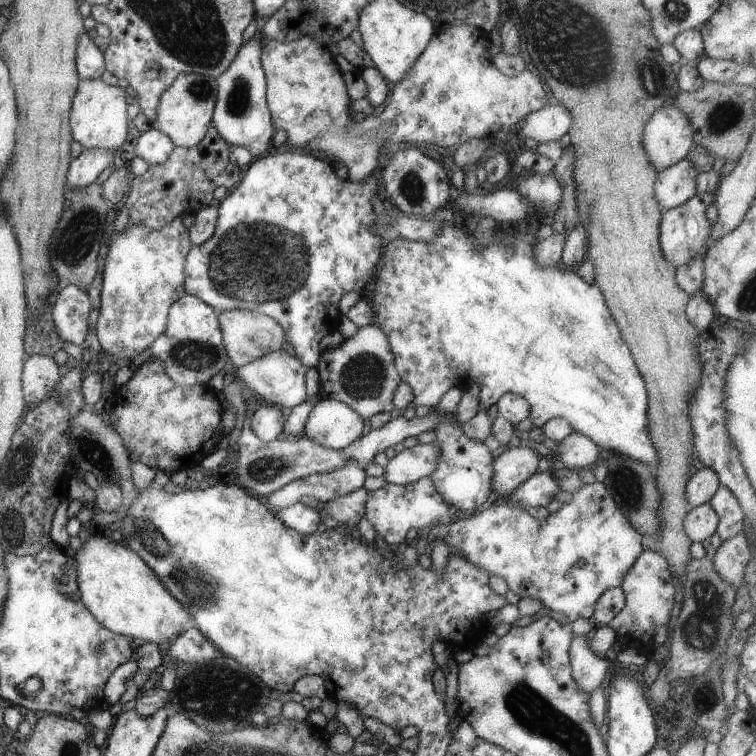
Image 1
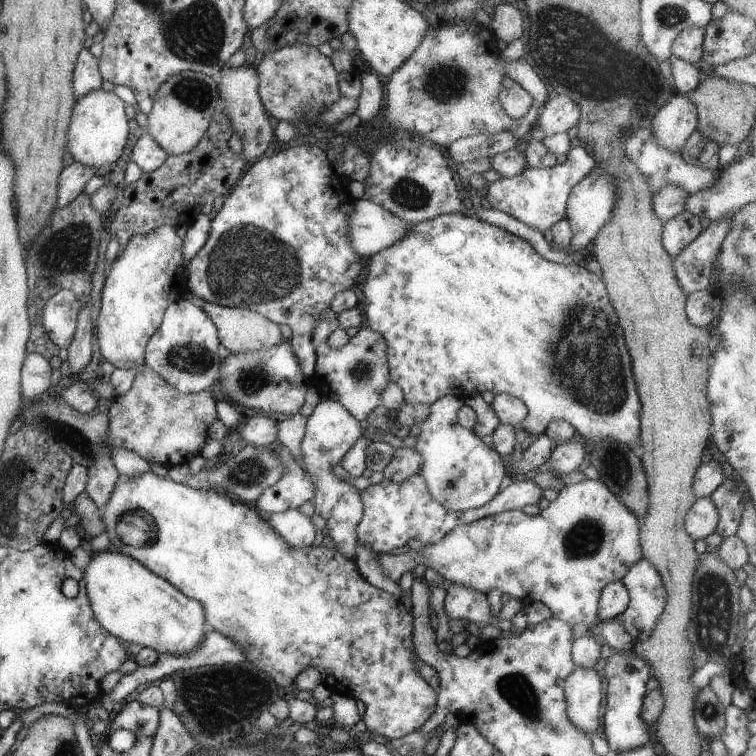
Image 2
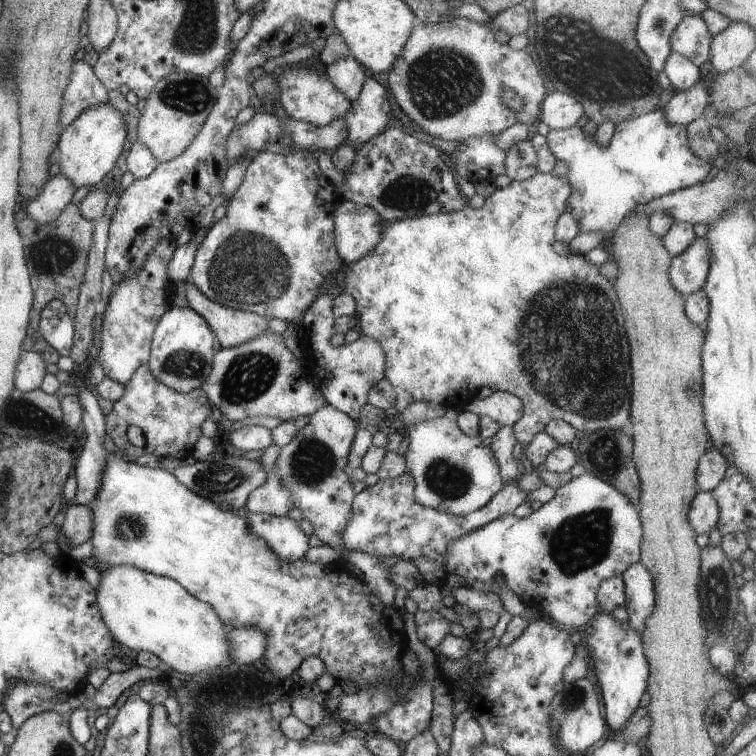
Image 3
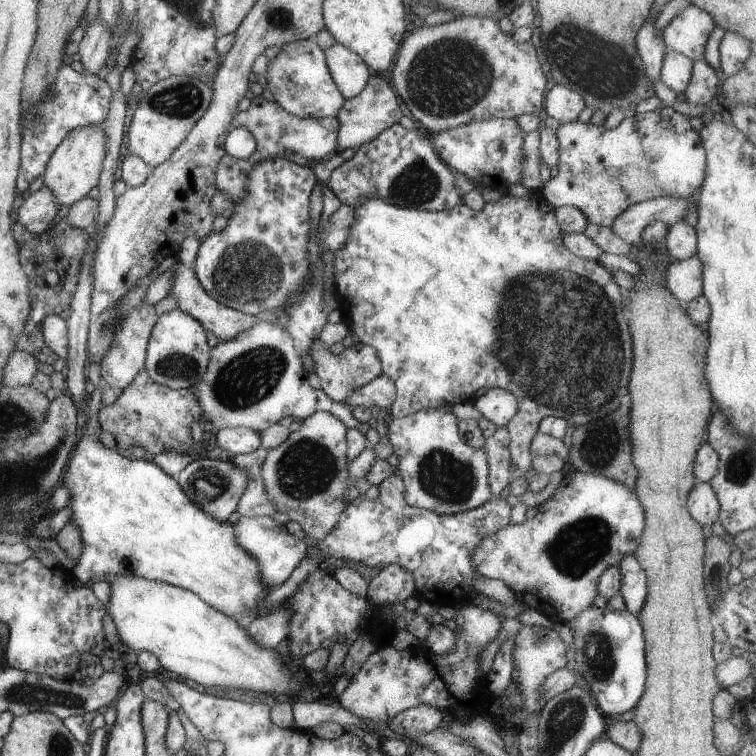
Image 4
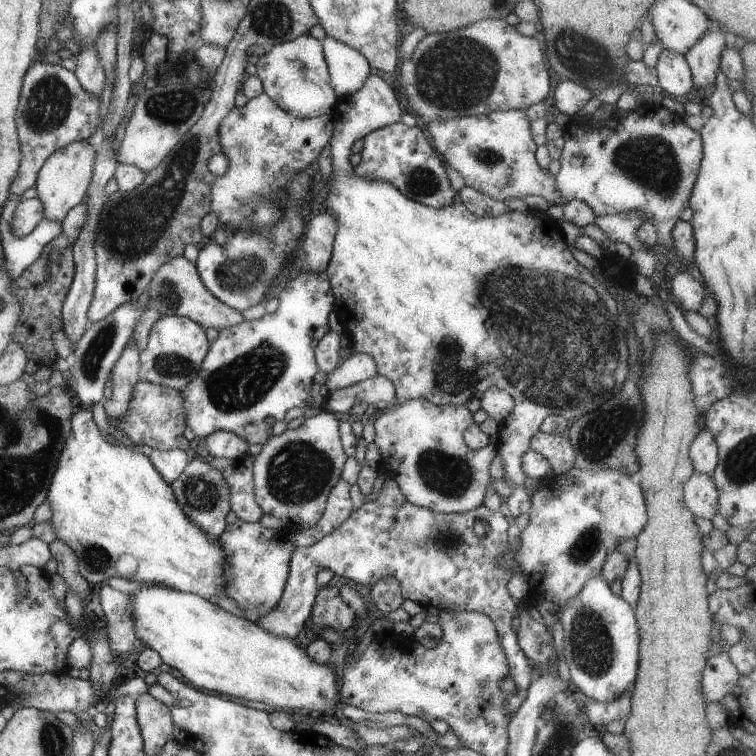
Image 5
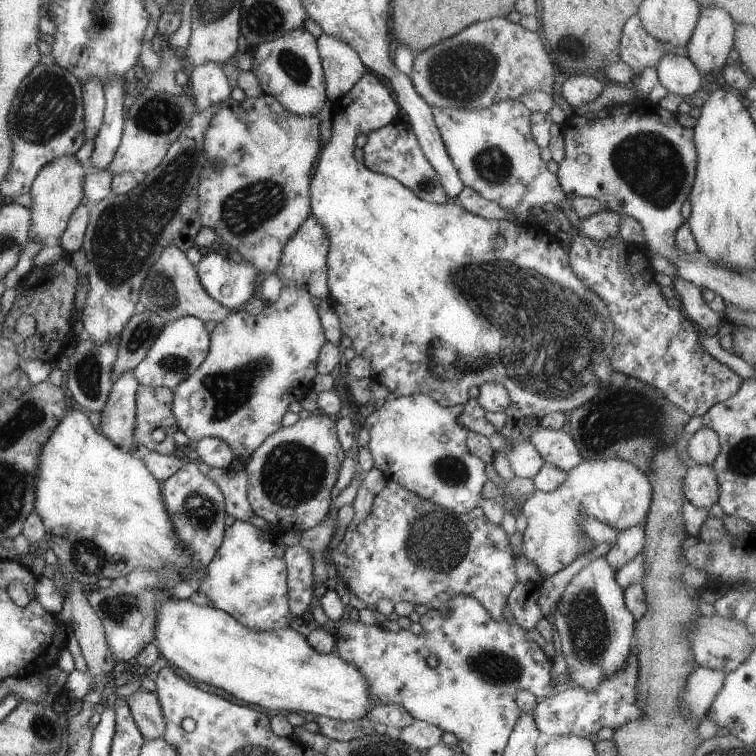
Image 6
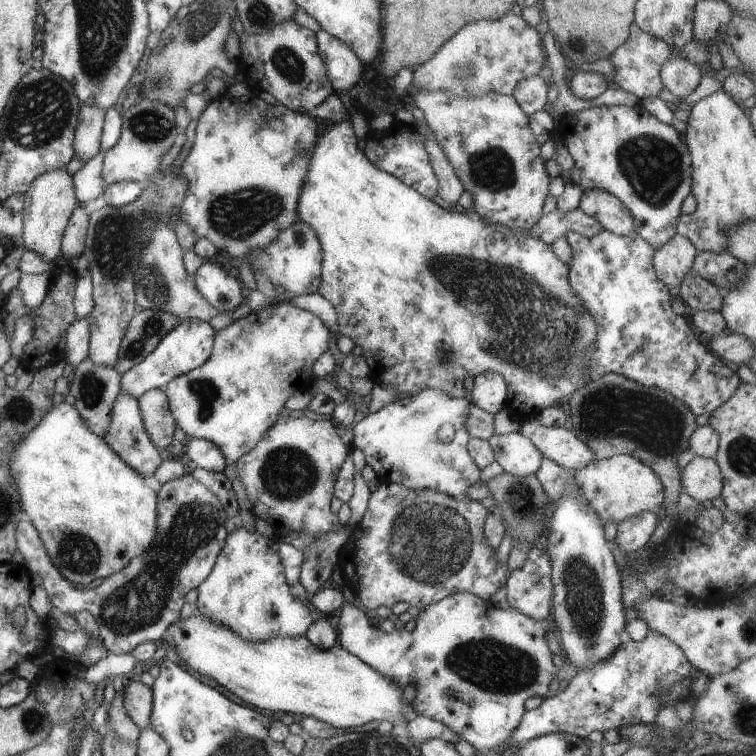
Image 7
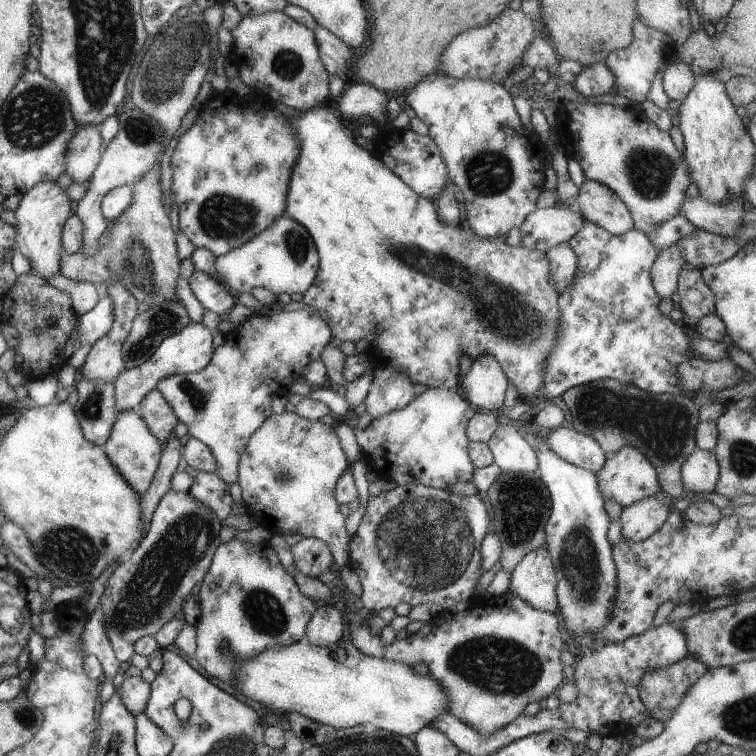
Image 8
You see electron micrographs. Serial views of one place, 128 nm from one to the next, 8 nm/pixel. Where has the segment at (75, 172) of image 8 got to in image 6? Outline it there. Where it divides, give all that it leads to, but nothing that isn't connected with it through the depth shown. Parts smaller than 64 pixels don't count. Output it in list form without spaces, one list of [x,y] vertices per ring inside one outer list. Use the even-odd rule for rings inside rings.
[[[93,76],[80,84],[83,110],[83,142],[97,136],[104,112],[104,93],[99,80]]]

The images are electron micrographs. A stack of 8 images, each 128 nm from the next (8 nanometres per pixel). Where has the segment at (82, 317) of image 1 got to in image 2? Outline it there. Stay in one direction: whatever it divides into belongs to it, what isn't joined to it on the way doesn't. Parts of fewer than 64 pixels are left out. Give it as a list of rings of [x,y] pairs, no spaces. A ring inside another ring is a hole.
[[[60,289],[43,306],[42,328],[59,349],[67,349],[75,332],[75,318],[82,304],[69,289]]]

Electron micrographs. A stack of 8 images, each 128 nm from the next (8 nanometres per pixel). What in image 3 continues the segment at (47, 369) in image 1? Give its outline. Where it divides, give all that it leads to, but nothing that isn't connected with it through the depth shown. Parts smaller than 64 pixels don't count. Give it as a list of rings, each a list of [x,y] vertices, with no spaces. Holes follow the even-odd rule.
[[[22,351],[13,372],[13,388],[23,393],[38,389],[45,367],[37,352]]]

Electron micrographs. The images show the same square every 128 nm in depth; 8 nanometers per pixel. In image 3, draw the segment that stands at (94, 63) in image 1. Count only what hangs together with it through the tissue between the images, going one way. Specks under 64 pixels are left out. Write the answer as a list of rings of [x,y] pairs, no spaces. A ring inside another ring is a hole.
[[[81,59],[70,66],[69,82],[62,94],[59,126],[65,128],[88,106],[107,102],[108,90],[98,81],[92,66]]]

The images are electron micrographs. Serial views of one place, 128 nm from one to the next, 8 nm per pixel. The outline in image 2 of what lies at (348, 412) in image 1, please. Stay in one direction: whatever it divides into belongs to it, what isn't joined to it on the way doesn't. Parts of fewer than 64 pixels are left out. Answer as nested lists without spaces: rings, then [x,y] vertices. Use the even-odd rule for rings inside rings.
[[[323,397],[313,408],[309,417],[305,419],[303,430],[305,435],[300,444],[301,463],[299,464],[298,457],[295,458],[295,461],[298,467],[309,476],[309,480],[313,482],[313,498],[310,499],[314,506],[313,514],[320,516],[325,521],[324,533],[328,534],[333,540],[335,550],[354,560],[357,541],[355,526],[363,515],[359,491],[337,478],[330,470],[333,466],[339,465],[355,440],[367,431],[364,424],[348,414],[339,402]]]

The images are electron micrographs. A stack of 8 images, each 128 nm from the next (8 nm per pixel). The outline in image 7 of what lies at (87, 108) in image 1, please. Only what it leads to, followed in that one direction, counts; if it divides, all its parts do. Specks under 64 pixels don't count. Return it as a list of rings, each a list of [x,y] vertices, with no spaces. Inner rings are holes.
[[[53,169],[39,174],[24,192],[22,214],[22,237],[27,251],[33,251],[43,257],[43,260],[53,261],[60,254],[60,244],[67,226],[68,218],[75,207],[79,206],[73,192],[72,176],[63,169]]]

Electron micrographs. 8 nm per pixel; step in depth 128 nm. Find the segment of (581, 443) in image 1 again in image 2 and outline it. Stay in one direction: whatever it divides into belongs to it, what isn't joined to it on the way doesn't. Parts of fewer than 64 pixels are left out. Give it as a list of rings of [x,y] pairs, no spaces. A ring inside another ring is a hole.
[[[574,437],[554,445],[548,458],[548,466],[551,471],[568,474],[585,465],[587,452],[581,446],[579,437]]]

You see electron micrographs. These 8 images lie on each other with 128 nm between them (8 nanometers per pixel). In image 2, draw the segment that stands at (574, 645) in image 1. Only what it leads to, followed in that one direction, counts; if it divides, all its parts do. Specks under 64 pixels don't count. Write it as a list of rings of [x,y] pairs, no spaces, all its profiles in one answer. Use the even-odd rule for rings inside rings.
[[[573,668],[563,681],[562,690],[569,724],[590,736],[599,726],[601,680],[597,672],[593,668]]]

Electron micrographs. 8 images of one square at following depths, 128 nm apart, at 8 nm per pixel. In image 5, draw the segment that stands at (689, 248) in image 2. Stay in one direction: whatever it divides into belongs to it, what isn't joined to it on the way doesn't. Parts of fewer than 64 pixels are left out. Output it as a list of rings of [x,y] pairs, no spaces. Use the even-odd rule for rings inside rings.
[[[679,270],[669,282],[672,300],[683,310],[699,314],[699,306],[705,297],[706,288],[695,280],[690,270]]]

